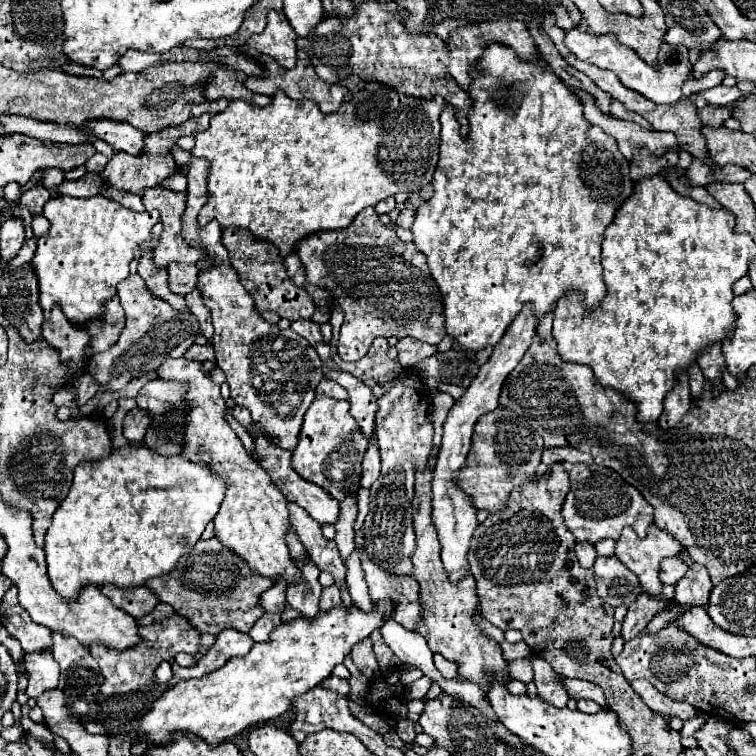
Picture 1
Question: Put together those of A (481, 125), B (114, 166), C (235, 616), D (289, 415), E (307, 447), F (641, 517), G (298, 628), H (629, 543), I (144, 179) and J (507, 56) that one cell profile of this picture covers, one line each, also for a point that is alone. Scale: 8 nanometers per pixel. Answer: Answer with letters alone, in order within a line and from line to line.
A J
B I
C
D
E
F
G
H

